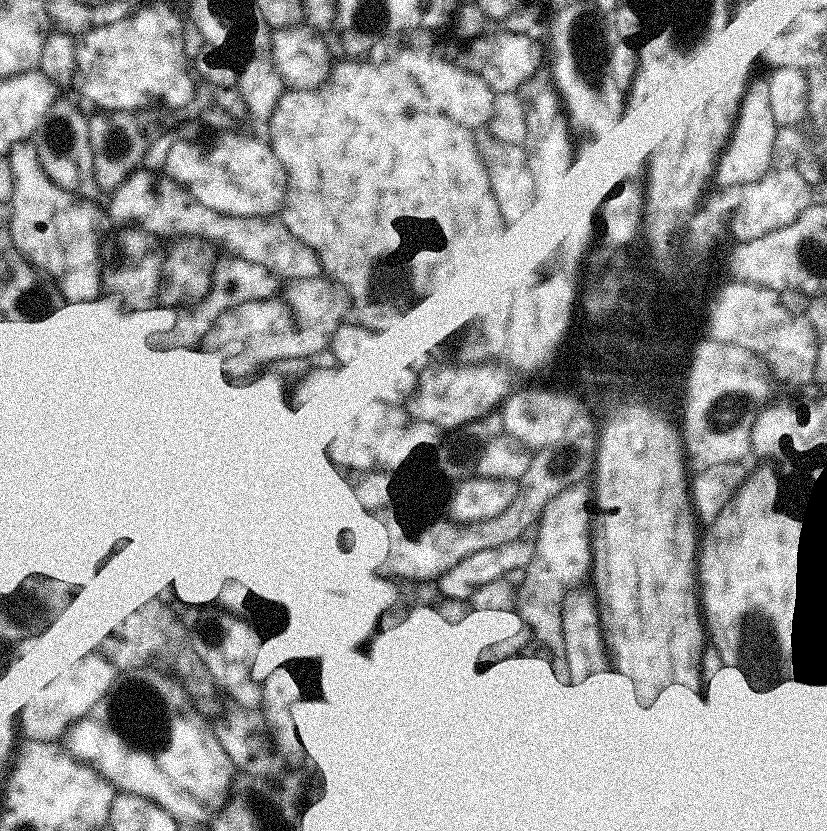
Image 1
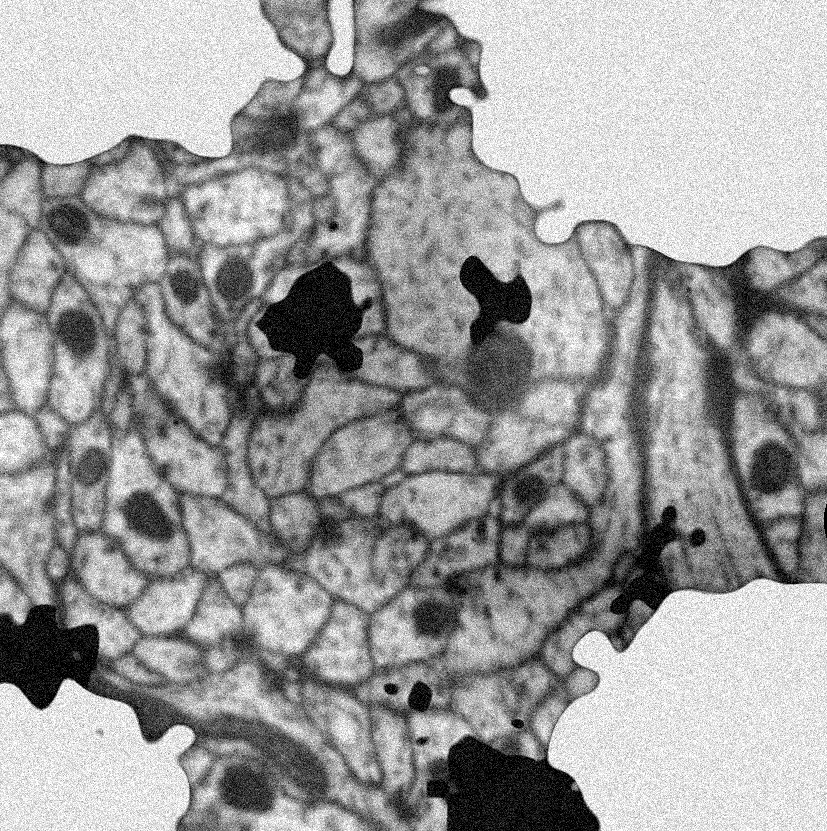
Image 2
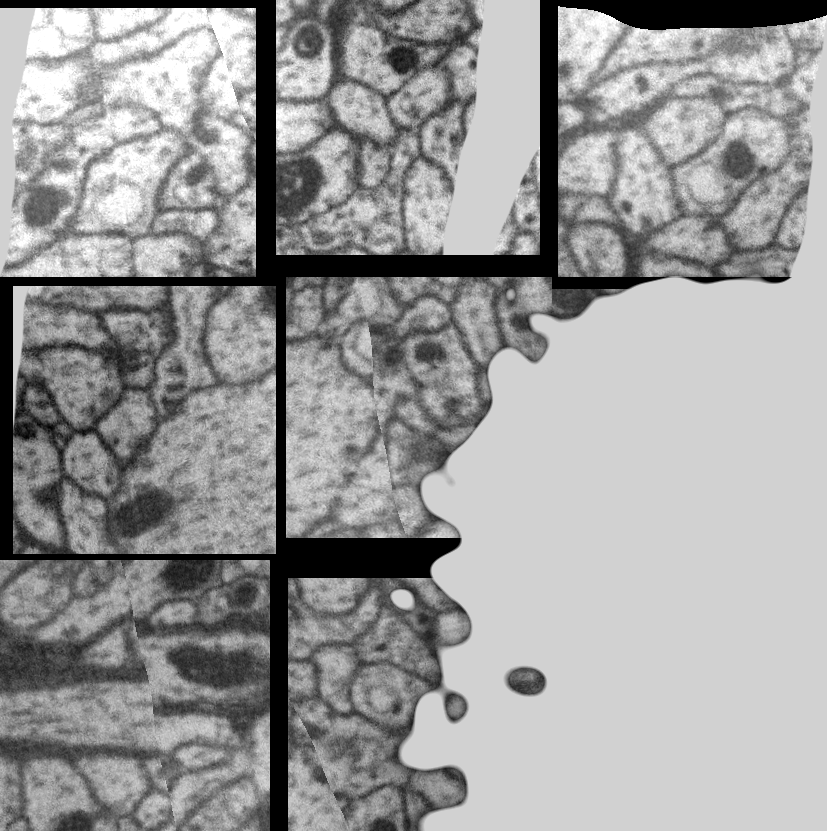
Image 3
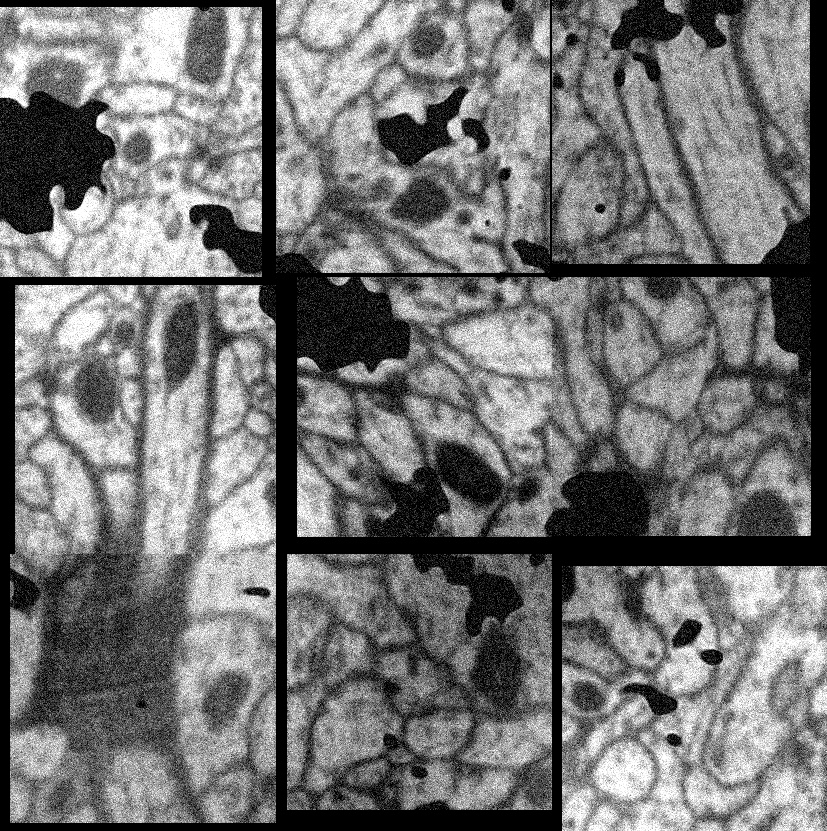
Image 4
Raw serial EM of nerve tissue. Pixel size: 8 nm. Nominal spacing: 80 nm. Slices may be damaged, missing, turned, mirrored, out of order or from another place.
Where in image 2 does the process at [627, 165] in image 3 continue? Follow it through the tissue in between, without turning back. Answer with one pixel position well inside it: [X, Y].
[166, 608]

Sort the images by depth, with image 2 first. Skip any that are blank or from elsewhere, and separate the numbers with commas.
2, 1, 4, 3

